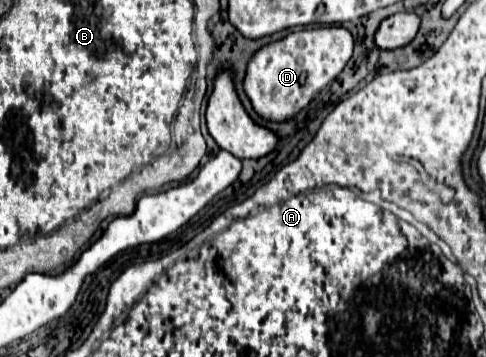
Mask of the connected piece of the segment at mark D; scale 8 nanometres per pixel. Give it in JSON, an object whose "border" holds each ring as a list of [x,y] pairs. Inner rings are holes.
{"border":[[[313,27],[289,33],[285,39],[259,49],[247,67],[245,93],[259,117],[275,123],[295,119],[313,97],[333,81],[353,55],[353,37],[343,27]]]}

